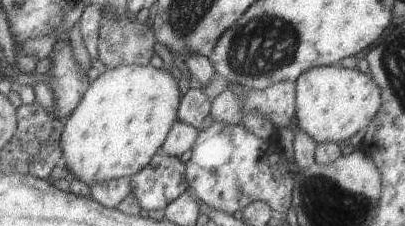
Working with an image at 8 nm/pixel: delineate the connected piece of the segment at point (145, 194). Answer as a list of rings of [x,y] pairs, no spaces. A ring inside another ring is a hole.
[[[154,155],[133,180],[133,194],[144,210],[165,210],[188,190],[187,164],[180,157]]]

